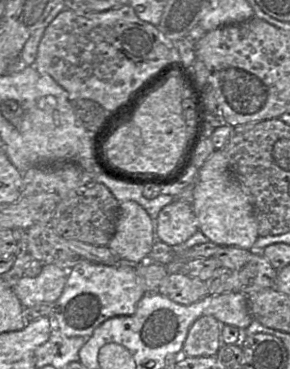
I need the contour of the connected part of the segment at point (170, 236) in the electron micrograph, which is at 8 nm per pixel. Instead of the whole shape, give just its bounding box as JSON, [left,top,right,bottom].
[155,200,198,246]

